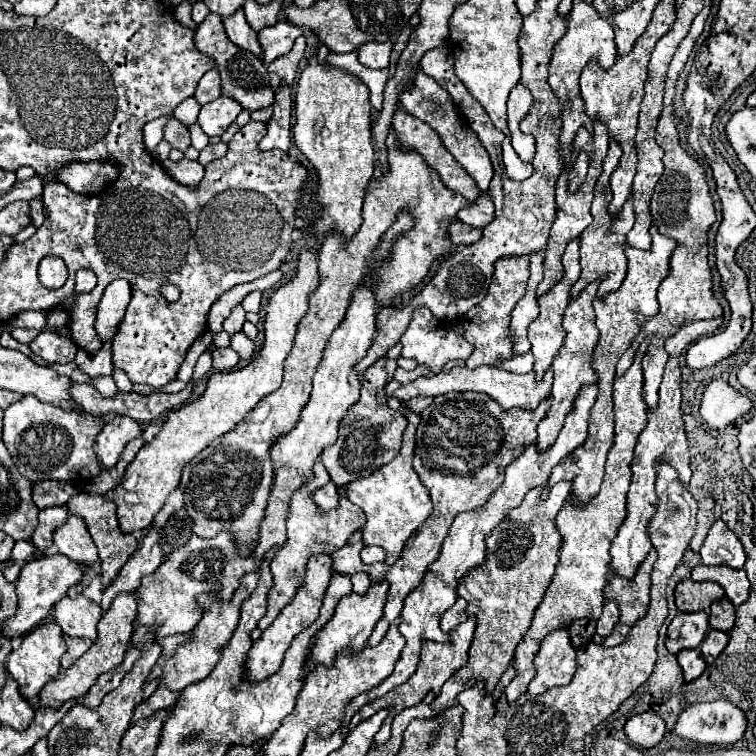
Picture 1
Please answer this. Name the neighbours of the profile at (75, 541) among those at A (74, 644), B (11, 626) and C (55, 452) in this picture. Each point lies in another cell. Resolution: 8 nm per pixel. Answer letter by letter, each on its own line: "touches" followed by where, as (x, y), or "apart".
A: apart
B: touches (69, 558)
C: apart

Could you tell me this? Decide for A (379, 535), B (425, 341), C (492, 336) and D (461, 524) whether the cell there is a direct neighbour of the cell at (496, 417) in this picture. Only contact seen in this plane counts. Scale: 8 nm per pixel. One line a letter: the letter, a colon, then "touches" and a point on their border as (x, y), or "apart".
A: touches (429, 514)
B: apart
C: apart
D: touches (453, 521)

